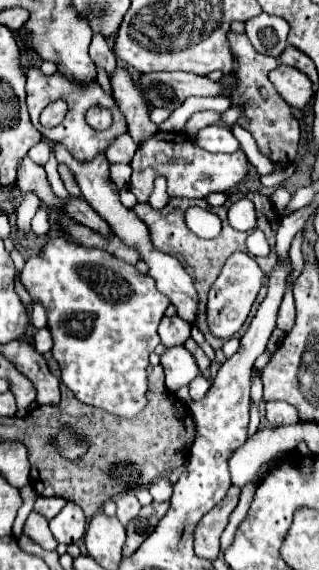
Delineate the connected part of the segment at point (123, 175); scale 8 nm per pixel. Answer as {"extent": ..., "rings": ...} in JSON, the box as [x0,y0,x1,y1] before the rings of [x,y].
{"extent":[111,163,131,189],"rings":[[[113,163],[111,165],[111,179],[119,189],[129,183],[129,175],[131,175],[131,167],[129,165],[123,165],[123,163]]]}

